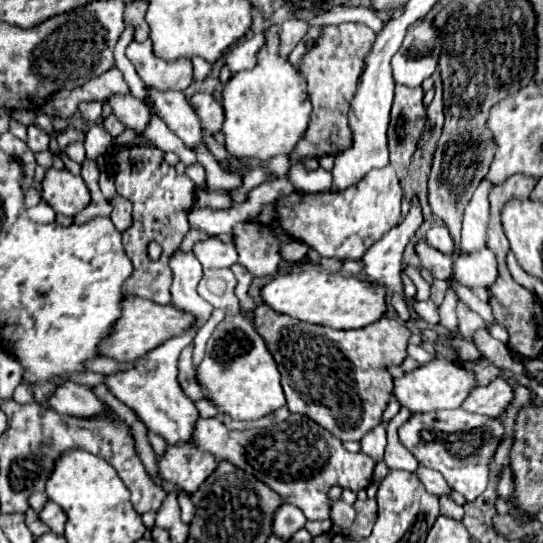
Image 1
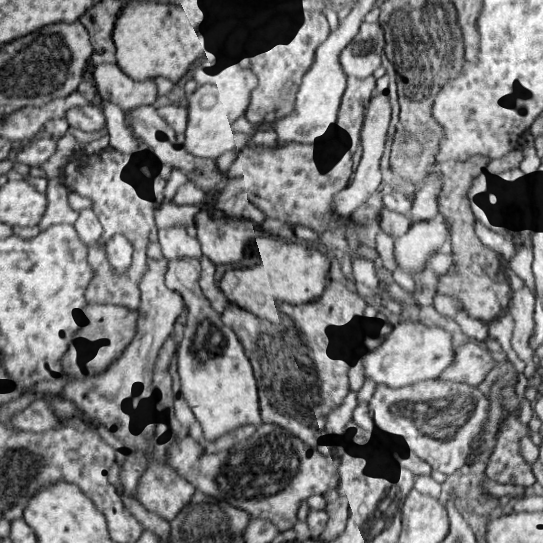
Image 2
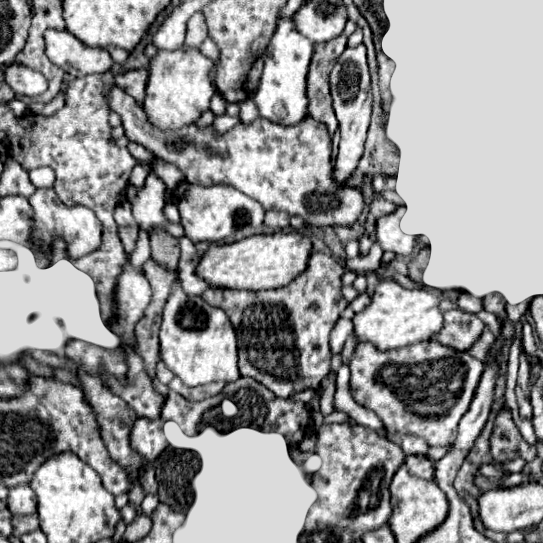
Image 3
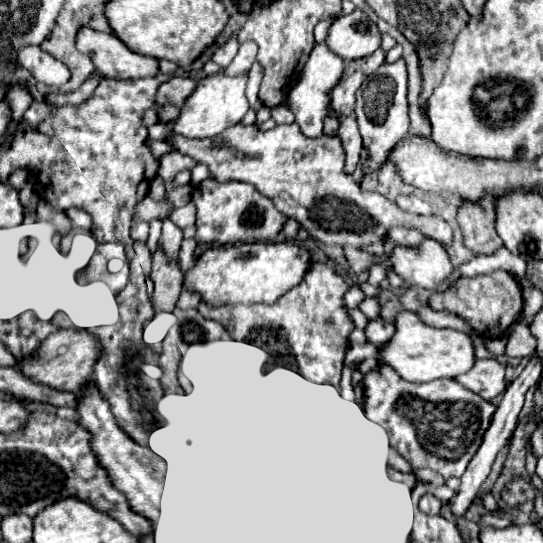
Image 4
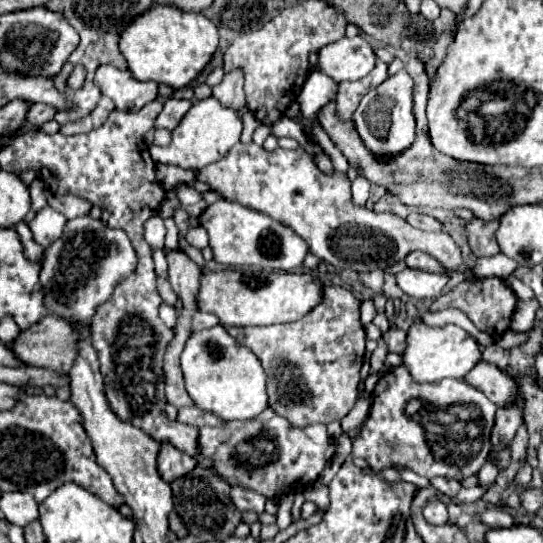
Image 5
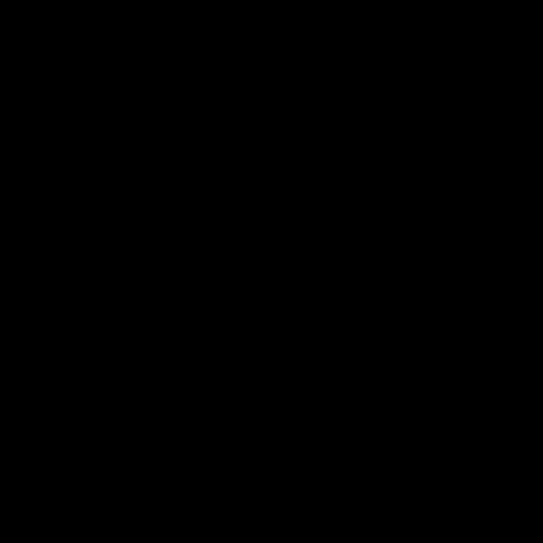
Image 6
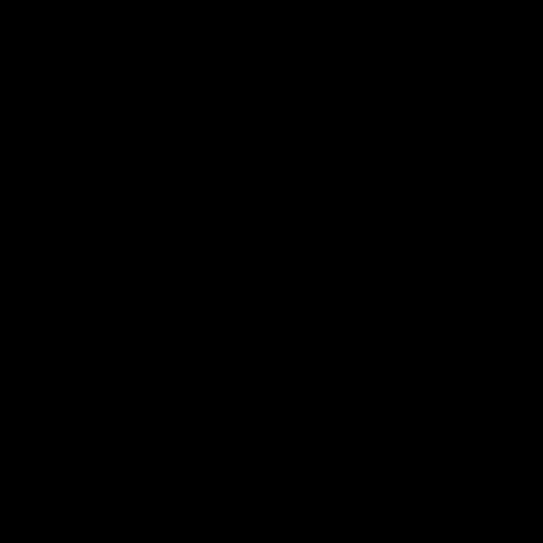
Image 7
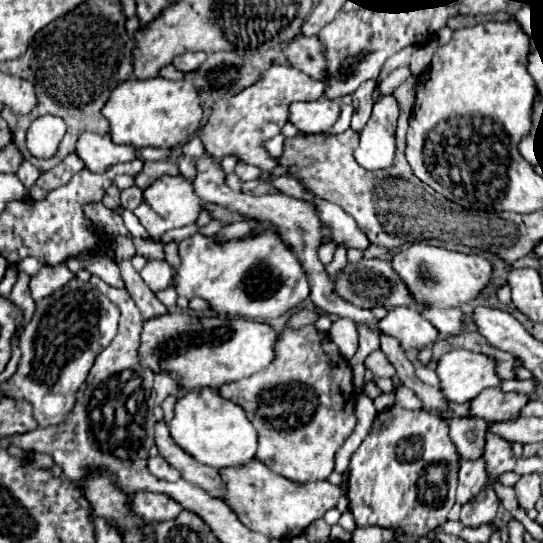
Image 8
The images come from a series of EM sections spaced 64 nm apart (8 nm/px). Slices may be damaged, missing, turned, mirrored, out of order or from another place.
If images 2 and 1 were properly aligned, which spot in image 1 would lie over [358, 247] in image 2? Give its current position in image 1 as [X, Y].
[407, 284]

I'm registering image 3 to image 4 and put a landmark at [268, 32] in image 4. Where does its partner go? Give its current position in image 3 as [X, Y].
[218, 15]

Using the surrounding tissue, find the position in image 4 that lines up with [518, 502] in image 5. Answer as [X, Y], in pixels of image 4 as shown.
[503, 501]

